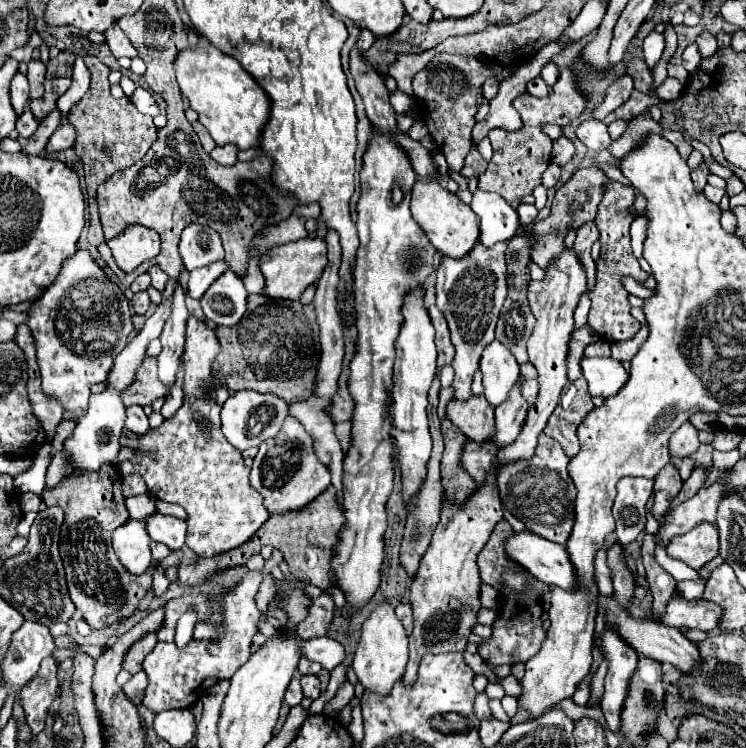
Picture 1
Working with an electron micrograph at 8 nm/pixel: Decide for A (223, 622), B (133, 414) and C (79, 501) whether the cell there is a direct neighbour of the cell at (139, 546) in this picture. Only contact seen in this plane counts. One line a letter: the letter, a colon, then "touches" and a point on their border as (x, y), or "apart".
A: apart
B: apart
C: touches (116, 554)

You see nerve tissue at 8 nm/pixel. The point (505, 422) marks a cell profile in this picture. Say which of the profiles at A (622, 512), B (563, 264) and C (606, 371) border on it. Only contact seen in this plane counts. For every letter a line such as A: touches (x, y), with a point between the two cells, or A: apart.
A: apart
B: touches (520, 430)
C: apart

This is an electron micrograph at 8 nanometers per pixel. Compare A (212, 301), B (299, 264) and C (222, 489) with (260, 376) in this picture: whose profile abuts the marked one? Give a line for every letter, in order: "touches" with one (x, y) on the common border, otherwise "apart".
A: touches (240, 318)
B: touches (278, 298)
C: touches (212, 363)

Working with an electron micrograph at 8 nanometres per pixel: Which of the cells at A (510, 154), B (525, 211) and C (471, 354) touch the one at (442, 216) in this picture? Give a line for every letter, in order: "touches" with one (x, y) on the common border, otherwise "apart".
A: apart
B: apart
C: touches (462, 258)

